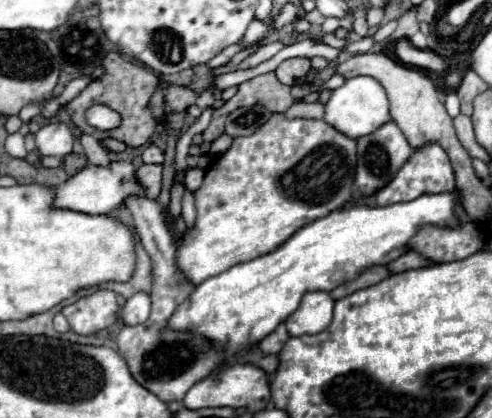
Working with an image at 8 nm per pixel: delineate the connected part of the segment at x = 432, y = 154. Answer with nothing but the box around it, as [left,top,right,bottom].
[364,143,456,205]

